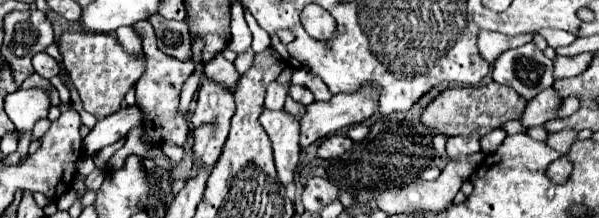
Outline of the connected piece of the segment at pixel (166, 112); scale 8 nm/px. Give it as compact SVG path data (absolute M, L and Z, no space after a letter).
M146 20L138 22L134 28L142 36L144 54L148 56L148 68L142 74L142 78L136 82L136 102L140 102L144 112L146 112L144 128L148 128L148 136L152 136L158 144L174 142L174 144L182 146L190 138L190 128L188 128L186 116L178 114L180 90L182 90L182 84L186 82L186 78L196 70L196 64L194 64L194 60L184 60L182 62L182 60L177 60L168 56L168 54L164 54L164 52L160 52L156 34L150 28L150 24L146 24Z

